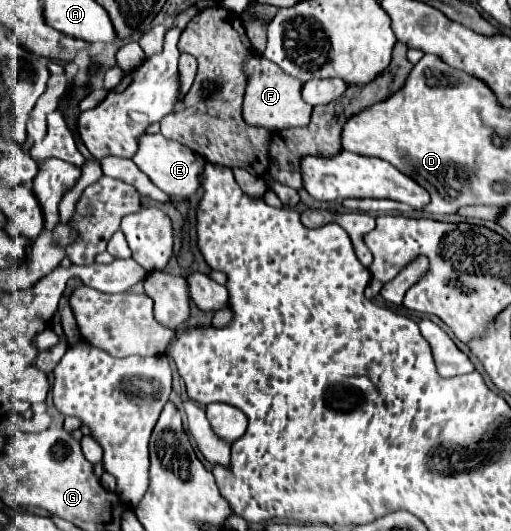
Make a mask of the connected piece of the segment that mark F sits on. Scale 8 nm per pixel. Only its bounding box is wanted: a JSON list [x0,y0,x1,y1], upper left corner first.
[244,55,312,131]

